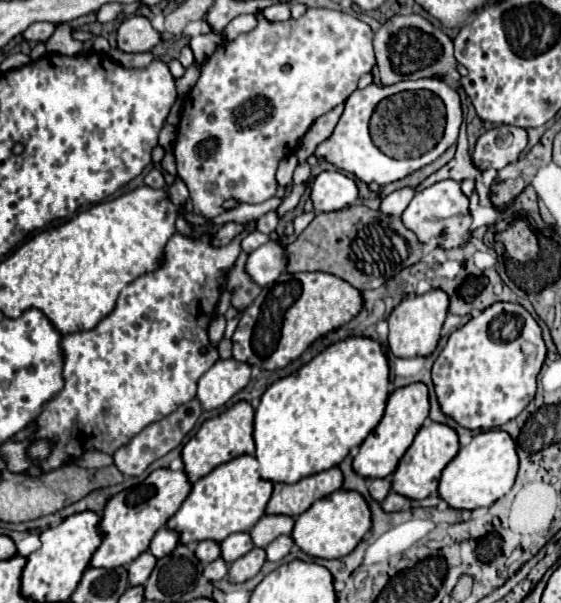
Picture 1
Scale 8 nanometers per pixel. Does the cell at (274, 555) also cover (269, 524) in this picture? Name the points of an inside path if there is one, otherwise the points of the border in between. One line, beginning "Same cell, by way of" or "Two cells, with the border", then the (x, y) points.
Two cells, with the border (265, 548), (267, 548), (267, 545), (269, 545), (269, 543), (272, 543), (275, 539), (277, 539), (277, 537), (280, 537), (281, 535), (291, 536)

